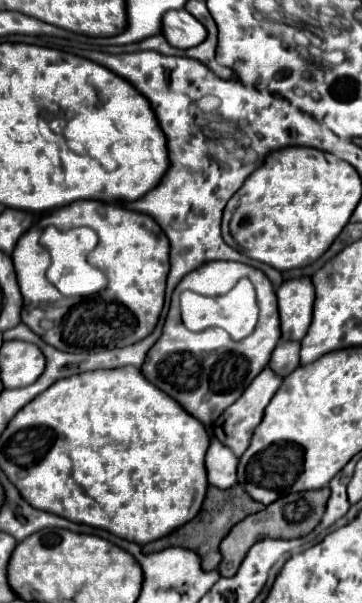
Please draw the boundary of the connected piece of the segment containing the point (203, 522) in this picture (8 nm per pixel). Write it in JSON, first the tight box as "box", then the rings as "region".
{"box":[142,485,264,571],"region":[[[234,485],[234,487],[226,489],[226,491],[222,491],[218,487],[210,487],[208,495],[206,495],[206,501],[202,505],[202,511],[190,523],[186,523],[184,527],[176,529],[174,533],[166,535],[166,537],[162,537],[162,539],[158,539],[154,543],[146,543],[142,549],[144,549],[144,553],[152,553],[152,551],[162,551],[164,547],[186,547],[186,549],[190,547],[190,549],[194,549],[202,557],[204,569],[210,571],[210,569],[216,569],[220,565],[220,559],[222,559],[222,555],[220,555],[220,541],[226,537],[226,533],[238,521],[242,521],[244,517],[248,517],[252,513],[258,513],[262,509],[264,507],[258,501],[254,501],[246,493],[246,489],[242,489],[242,485]]]}

